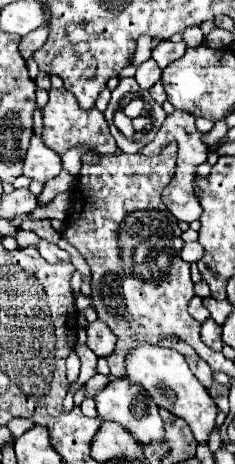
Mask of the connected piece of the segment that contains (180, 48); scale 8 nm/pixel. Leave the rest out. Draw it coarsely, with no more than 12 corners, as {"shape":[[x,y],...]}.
{"shape":[[160,42],[152,58],[164,70],[170,62],[182,58],[184,42]]}

